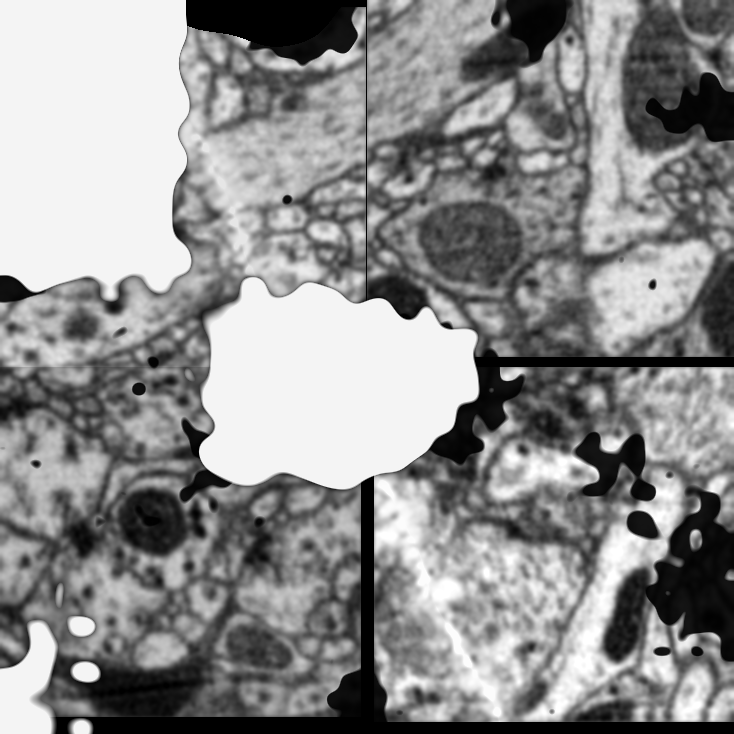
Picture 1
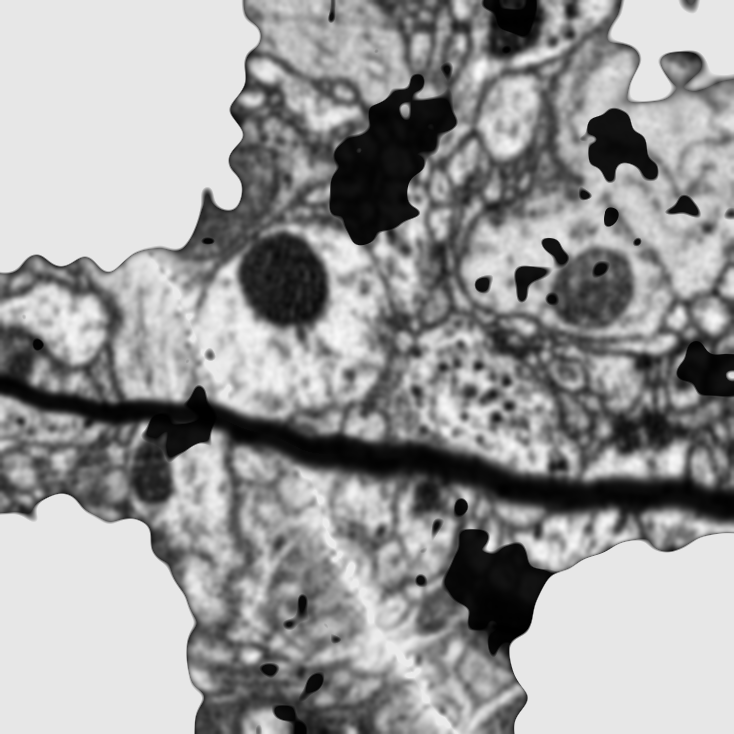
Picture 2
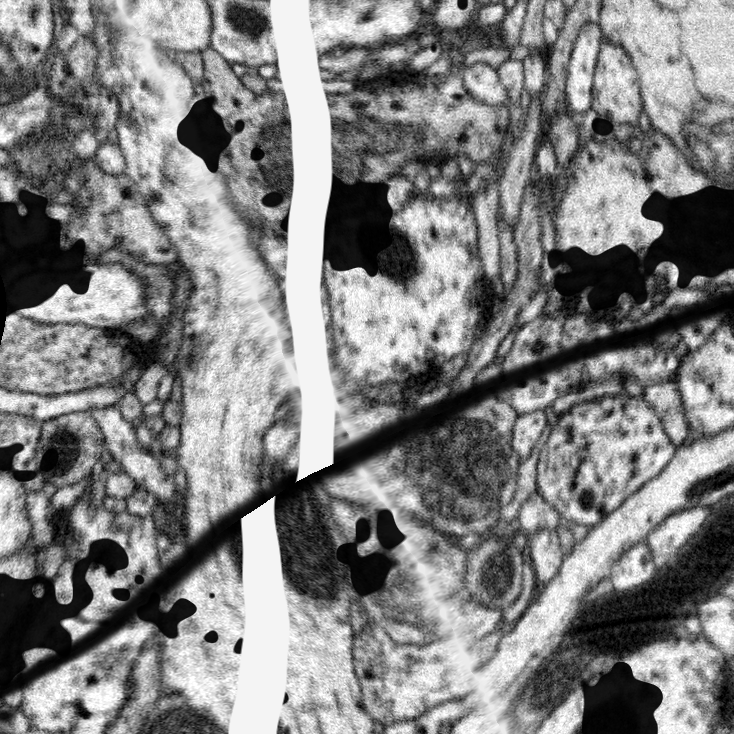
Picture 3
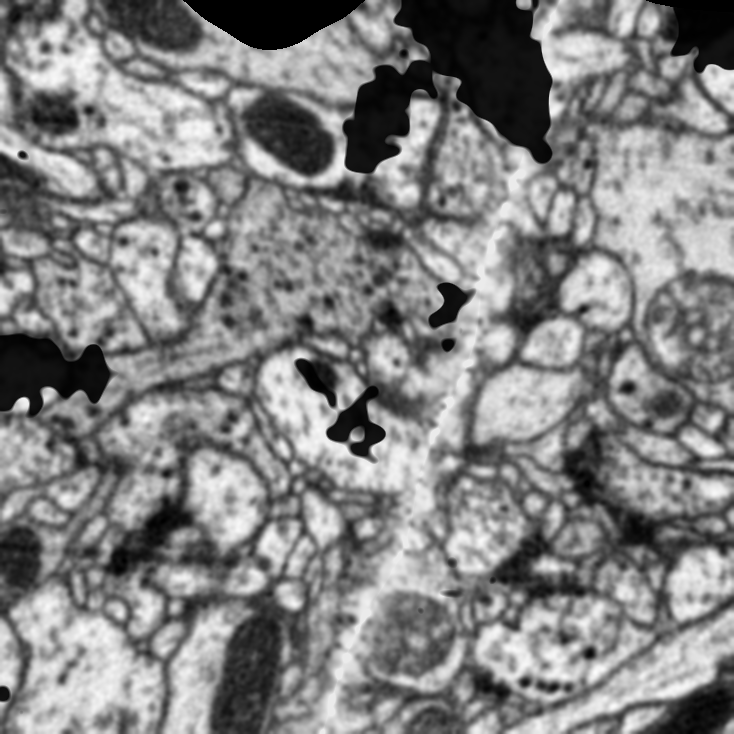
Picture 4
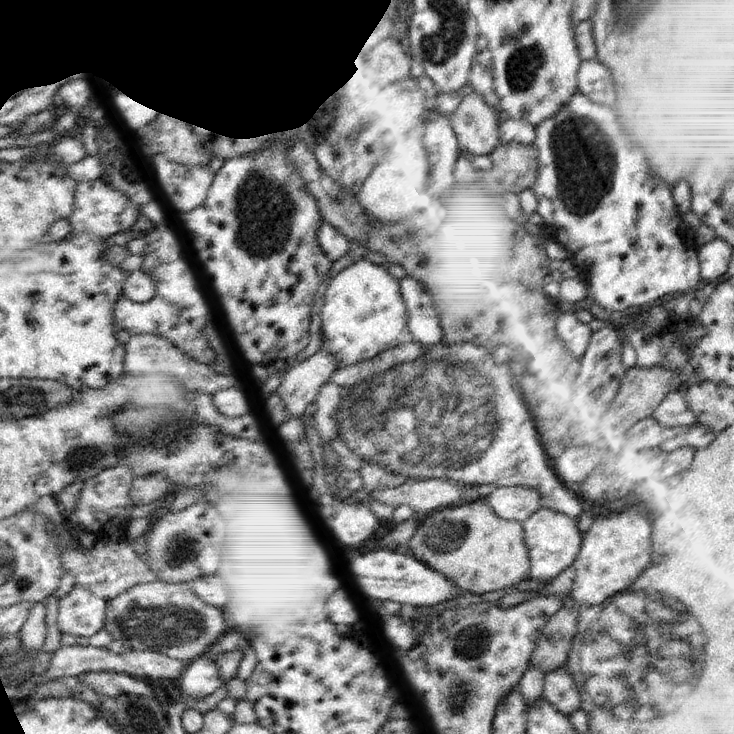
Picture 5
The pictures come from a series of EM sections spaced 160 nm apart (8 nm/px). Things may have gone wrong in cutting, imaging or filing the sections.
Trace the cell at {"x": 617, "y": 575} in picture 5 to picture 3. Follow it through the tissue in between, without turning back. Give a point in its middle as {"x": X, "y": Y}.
{"x": 616, "y": 90}

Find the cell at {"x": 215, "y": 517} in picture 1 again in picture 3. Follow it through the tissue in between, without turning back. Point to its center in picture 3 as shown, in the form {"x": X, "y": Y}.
{"x": 596, "y": 453}

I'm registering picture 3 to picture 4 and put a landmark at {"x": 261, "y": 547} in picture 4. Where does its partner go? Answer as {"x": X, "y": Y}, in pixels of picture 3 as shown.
{"x": 256, "y": 469}

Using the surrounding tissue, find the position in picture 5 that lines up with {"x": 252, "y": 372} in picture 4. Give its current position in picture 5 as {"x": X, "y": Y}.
{"x": 366, "y": 264}

